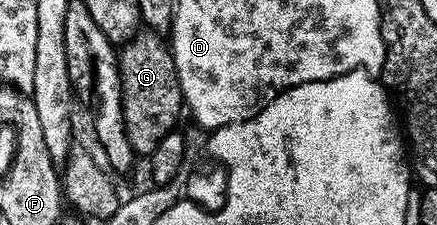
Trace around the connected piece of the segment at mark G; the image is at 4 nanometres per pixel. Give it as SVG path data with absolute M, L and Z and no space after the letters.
M142 30L124 44L119 51L121 88L123 89L123 117L127 137L138 156L153 154L159 143L178 126L177 118L183 115L181 86L175 69L173 53L160 34Z

